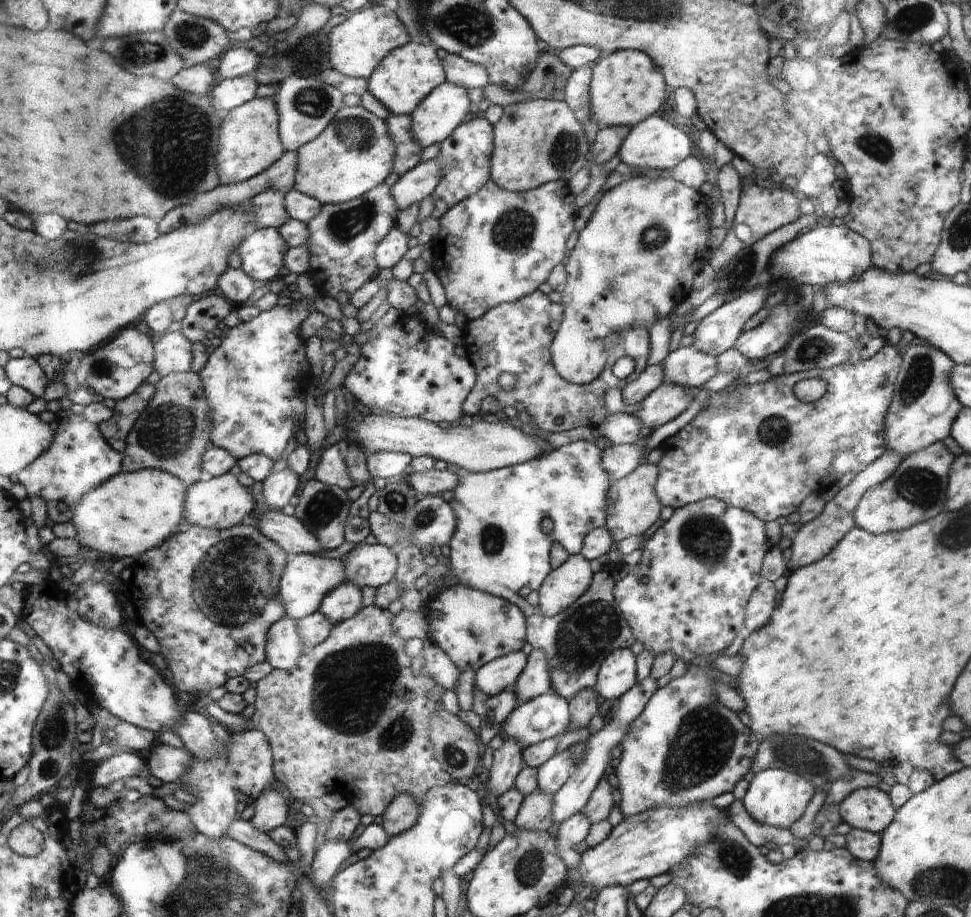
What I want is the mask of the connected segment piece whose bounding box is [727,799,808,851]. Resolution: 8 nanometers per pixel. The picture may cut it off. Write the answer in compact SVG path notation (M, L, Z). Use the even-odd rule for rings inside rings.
M735 800L728 807L728 814L730 814L731 821L747 836L748 842L754 846L763 849L766 842L774 842L776 846L783 844L792 844L796 846L797 850L805 850L808 839L796 839L789 830L771 827L765 824L756 822L745 809L742 801Z

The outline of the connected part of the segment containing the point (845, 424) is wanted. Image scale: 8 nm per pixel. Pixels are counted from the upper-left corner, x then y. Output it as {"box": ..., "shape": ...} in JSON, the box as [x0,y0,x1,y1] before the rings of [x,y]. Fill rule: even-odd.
{"box":[656,341,902,522],"shape":[[[886,341],[883,348],[881,348],[872,358],[867,360],[858,360],[856,364],[850,364],[849,360],[840,363],[839,366],[833,366],[827,369],[810,369],[809,371],[796,371],[795,373],[784,373],[771,377],[766,382],[761,383],[744,383],[742,378],[732,380],[732,382],[725,388],[719,391],[711,391],[706,408],[702,410],[689,422],[680,432],[674,434],[669,439],[666,439],[660,446],[662,450],[662,458],[657,462],[657,482],[656,495],[663,506],[671,506],[674,509],[701,501],[706,497],[716,497],[722,499],[722,502],[729,503],[733,507],[750,511],[753,515],[761,519],[762,522],[770,522],[770,520],[785,520],[785,517],[792,512],[796,512],[801,508],[806,497],[810,494],[824,492],[830,486],[836,485],[840,478],[844,477],[848,472],[859,473],[868,466],[872,465],[878,457],[885,453],[883,445],[883,426],[885,422],[885,414],[889,410],[889,406],[895,391],[895,380],[900,368],[902,357],[900,352],[894,348],[894,345]],[[819,378],[824,380],[827,384],[826,394],[820,400],[812,402],[802,402],[794,394],[794,385],[802,379]]]}

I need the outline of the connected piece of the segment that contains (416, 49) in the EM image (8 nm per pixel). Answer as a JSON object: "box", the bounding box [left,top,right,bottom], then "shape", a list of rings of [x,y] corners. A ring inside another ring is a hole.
{"box":[367,42,448,116],"shape":[[[410,42],[409,45],[391,50],[370,75],[367,89],[392,114],[410,116],[437,86],[448,80],[444,64],[436,55],[436,49],[432,44]]]}

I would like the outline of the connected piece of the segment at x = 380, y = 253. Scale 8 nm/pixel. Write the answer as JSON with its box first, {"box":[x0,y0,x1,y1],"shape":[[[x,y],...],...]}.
{"box":[372,226,408,271],"shape":[[[395,226],[378,242],[372,258],[379,271],[383,268],[392,269],[395,264],[398,264],[404,258],[406,250],[408,250],[408,237],[408,234],[402,233]]]}

